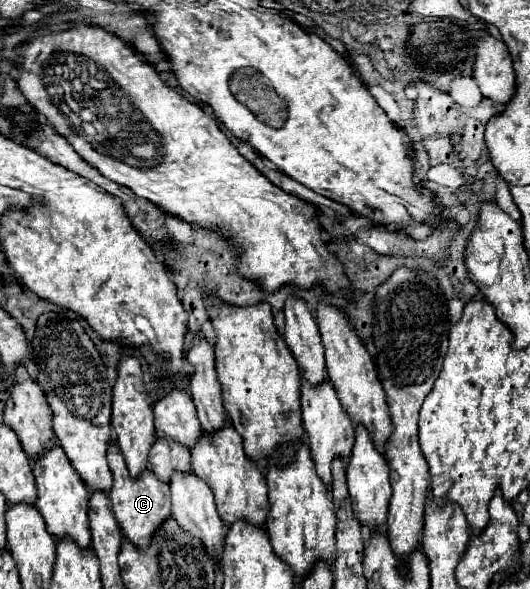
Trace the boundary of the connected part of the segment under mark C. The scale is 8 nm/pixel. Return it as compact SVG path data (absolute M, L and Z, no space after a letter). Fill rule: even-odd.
M114 441L108 445L108 465L114 477L112 491L108 493L108 497L110 497L116 521L122 527L124 537L130 539L134 545L138 545L140 549L144 549L148 547L148 539L154 535L156 527L166 517L170 517L170 487L168 483L160 481L150 469L142 471L138 477L130 477L124 457L120 453L120 447Z

